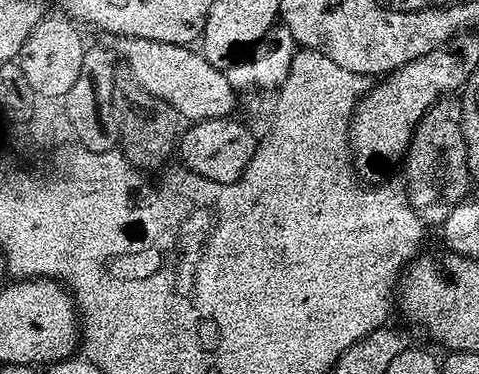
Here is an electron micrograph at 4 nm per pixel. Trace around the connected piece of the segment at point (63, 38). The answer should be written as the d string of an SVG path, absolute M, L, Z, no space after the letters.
M45 17L40 21L37 29L29 33L29 41L25 41L17 60L21 69L25 69L25 77L32 83L33 89L44 100L62 100L69 93L69 89L73 89L77 77L81 77L81 57L85 42L79 36L80 28L70 18L62 18Z

